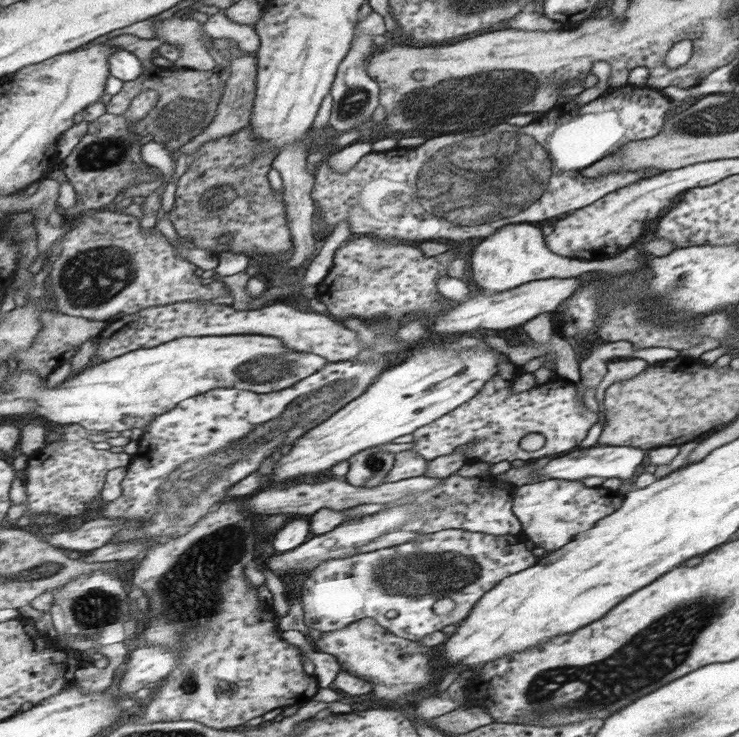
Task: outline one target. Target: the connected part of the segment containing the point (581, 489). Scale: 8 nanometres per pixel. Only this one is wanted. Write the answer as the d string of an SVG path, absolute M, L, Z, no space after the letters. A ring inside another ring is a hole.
M545 480L525 483L513 492L512 512L515 512L525 536L545 550L557 550L571 542L575 534L589 530L597 520L611 515L624 502L623 494L603 487L588 488L580 481Z

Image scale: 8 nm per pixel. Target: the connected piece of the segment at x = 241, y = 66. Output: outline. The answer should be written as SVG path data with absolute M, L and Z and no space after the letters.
M255 54L248 56L233 57L228 65L230 76L225 83L226 90L220 103L218 104L218 113L214 120L202 131L201 134L194 137L192 141L188 141L182 145L180 152L185 154L188 159L193 157L197 150L201 150L203 144L213 140L221 140L225 136L233 136L243 128L250 126L250 120L257 98L257 85L259 74L259 60Z

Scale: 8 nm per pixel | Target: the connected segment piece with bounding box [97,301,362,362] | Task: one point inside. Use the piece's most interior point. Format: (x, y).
(301, 331)

